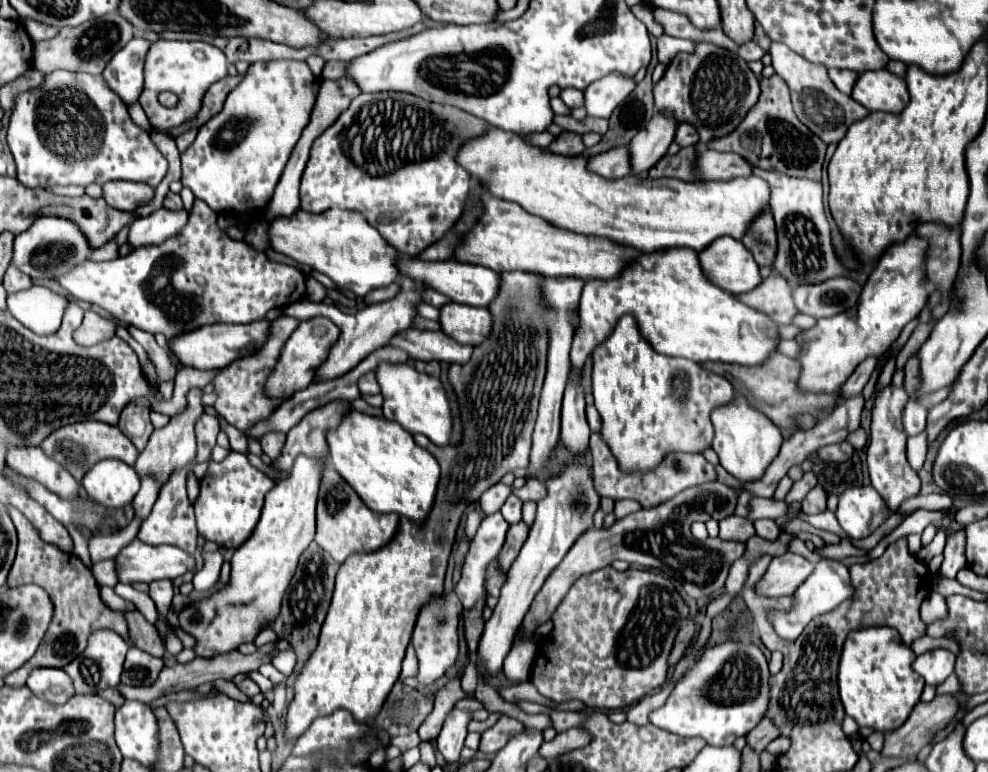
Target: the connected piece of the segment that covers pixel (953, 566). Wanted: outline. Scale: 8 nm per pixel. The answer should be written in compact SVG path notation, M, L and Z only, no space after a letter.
M957 530L947 536L945 546L945 560L941 564L941 574L947 578L955 578L961 568L967 566L965 560L965 530Z

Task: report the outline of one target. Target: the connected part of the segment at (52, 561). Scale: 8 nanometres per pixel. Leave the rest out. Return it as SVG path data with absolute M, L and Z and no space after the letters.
M7 506L17 534L19 534L19 548L17 548L17 558L11 566L11 572L7 576L7 586L9 588L17 588L21 584L37 584L41 586L49 598L53 600L53 620L49 624L49 630L37 650L37 654L19 670L11 672L5 678L7 686L25 686L27 676L33 668L65 668L77 654L81 654L87 646L87 638L93 630L115 630L117 634L121 634L125 640L127 636L127 622L125 622L125 614L123 612L115 612L111 610L99 596L99 586L91 574L91 570L75 556L75 554L67 554L61 548L55 548L49 542L43 542L37 528L33 528L33 524L21 514L17 512L17 508Z

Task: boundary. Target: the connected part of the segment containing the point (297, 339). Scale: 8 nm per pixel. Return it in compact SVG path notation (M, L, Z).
M325 318L301 320L295 332L285 342L279 362L267 380L267 394L271 398L283 398L307 388L313 382L315 368L319 368L325 362L325 356L329 354L329 344L335 344L337 338L339 338L339 328L331 320Z

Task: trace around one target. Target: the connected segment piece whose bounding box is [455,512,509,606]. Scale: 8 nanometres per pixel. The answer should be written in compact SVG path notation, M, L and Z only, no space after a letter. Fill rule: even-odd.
M495 512L493 516L485 516L465 558L461 580L455 584L457 596L463 606L473 606L485 594L485 568L489 568L491 560L499 554L509 524L505 518Z

